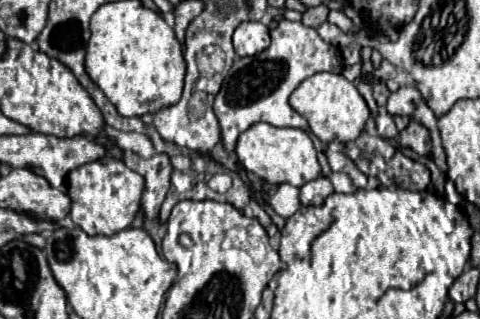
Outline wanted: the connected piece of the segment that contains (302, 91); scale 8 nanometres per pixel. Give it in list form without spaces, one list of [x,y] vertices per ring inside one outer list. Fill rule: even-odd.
[[[320,71],[304,79],[290,95],[290,105],[296,113],[306,117],[312,133],[324,143],[350,143],[354,141],[370,115],[370,109],[358,89],[340,73]]]

